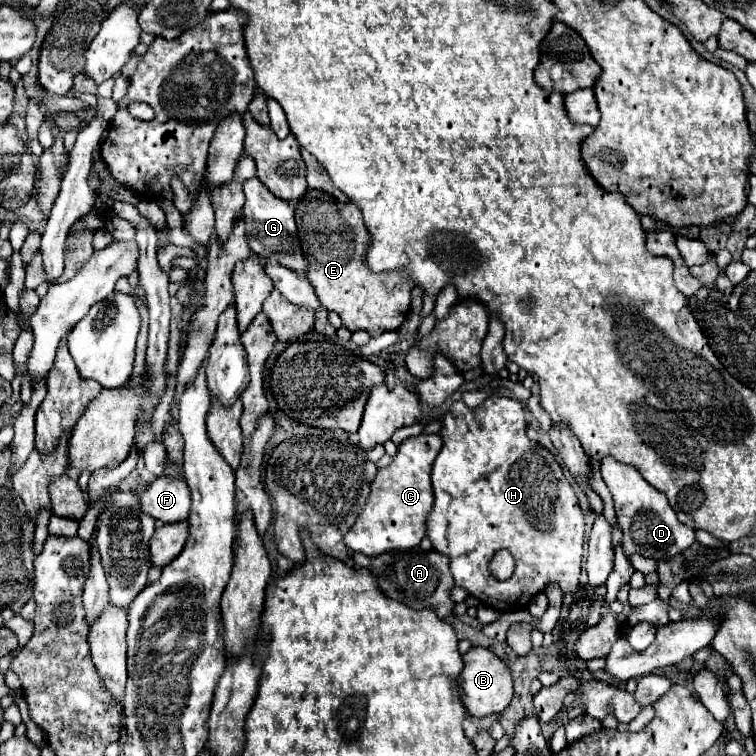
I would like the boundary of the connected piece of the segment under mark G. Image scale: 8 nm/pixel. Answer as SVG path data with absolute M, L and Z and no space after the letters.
M247 179L243 183L245 191L245 205L243 205L243 221L245 221L245 233L247 241L251 247L251 253L255 253L261 259L269 259L275 263L281 263L293 271L305 271L307 269L307 259L303 257L299 239L297 239L297 227L295 227L295 217L293 217L293 207L269 193L269 189L257 179Z

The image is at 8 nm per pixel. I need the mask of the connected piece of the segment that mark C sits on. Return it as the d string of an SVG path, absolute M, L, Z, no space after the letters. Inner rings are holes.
M425 433L407 437L399 445L391 465L377 471L365 509L345 535L345 545L349 551L375 557L395 549L411 549L421 543L427 533L427 515L433 507L431 467L441 451L441 445L443 441L439 435Z

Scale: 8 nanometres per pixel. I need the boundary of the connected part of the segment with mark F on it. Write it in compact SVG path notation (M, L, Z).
M157 477L141 493L141 511L163 523L185 521L191 507L191 491L183 479Z

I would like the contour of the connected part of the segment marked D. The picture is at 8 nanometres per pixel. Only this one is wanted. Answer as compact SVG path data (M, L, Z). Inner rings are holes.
M603 457L601 475L615 501L617 523L623 531L625 555L641 553L641 555L653 557L653 559L661 559L661 557L669 559L669 557L681 555L685 549L689 549L689 545L695 541L695 531L677 519L667 497L661 491L657 491L653 485L649 485L641 477L639 471L635 471L627 463L617 461L615 457Z

